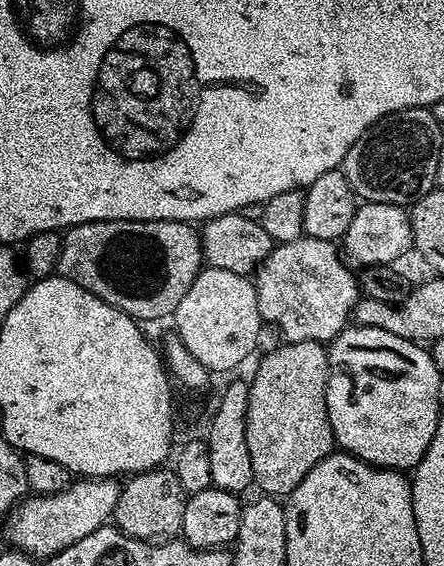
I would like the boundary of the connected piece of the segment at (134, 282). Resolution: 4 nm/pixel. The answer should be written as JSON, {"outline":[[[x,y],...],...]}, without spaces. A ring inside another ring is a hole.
{"outline":[[[106,219],[79,223],[64,232],[56,270],[63,279],[121,308],[136,321],[146,323],[170,318],[203,267],[202,236],[192,227],[176,219],[149,222]]]}

